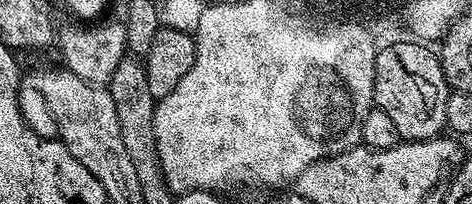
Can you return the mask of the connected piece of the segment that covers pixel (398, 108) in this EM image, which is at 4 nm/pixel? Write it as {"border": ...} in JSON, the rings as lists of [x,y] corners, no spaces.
{"border":[[[409,38],[379,49],[374,66],[372,103],[394,122],[401,141],[435,140],[446,128],[448,79],[440,65],[440,57],[427,43]]]}

